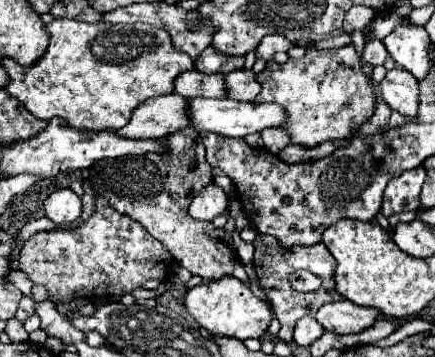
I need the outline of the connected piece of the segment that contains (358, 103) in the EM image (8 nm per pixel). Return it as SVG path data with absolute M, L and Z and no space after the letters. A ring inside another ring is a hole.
M354 45L340 49L306 49L304 59L288 59L284 65L274 61L258 75L262 91L256 101L274 101L288 113L284 129L290 131L294 145L316 147L322 141L348 139L374 115L374 93L370 79L362 73Z

